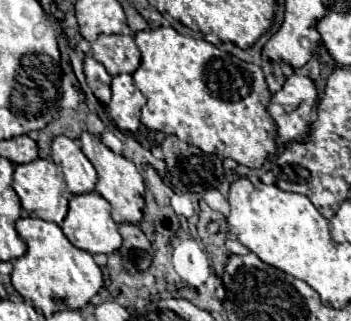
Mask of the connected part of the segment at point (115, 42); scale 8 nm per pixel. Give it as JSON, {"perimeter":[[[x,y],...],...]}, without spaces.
{"perimeter":[[[128,34],[98,36],[98,40],[92,44],[90,56],[100,62],[110,76],[118,76],[122,72],[132,74],[140,66],[140,50],[134,38]]]}

